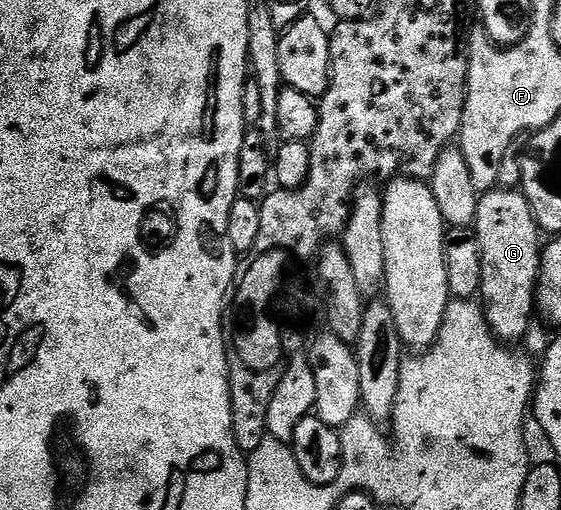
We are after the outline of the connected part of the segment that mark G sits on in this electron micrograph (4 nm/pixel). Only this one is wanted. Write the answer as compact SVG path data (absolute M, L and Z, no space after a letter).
M495 186L478 198L476 218L472 225L473 235L480 246L480 274L482 290L480 307L486 313L486 320L495 336L503 342L522 340L530 328L530 319L536 316L536 289L538 287L538 267L542 264L543 245L538 244L540 229L532 214L528 198L520 190Z

